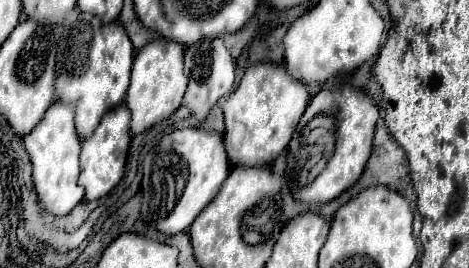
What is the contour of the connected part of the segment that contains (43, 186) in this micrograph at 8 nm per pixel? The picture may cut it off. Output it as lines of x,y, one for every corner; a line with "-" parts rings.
55,101
43,121
23,137
25,149
31,155
33,165
33,185
39,197
39,205
45,213
51,215
69,215
73,207
77,207
83,201
83,187
79,185
79,151
81,151
81,139
77,137
75,125
73,125
73,109
69,105
63,105
61,101

